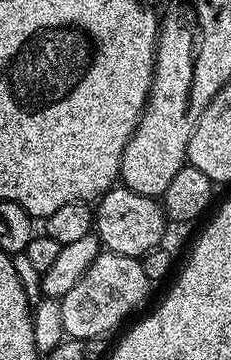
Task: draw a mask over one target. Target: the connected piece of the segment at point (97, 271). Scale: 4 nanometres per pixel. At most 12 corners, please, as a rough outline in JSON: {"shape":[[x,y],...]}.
{"shape":[[109,251],[60,298],[67,338],[110,333],[152,289],[137,257]]}

